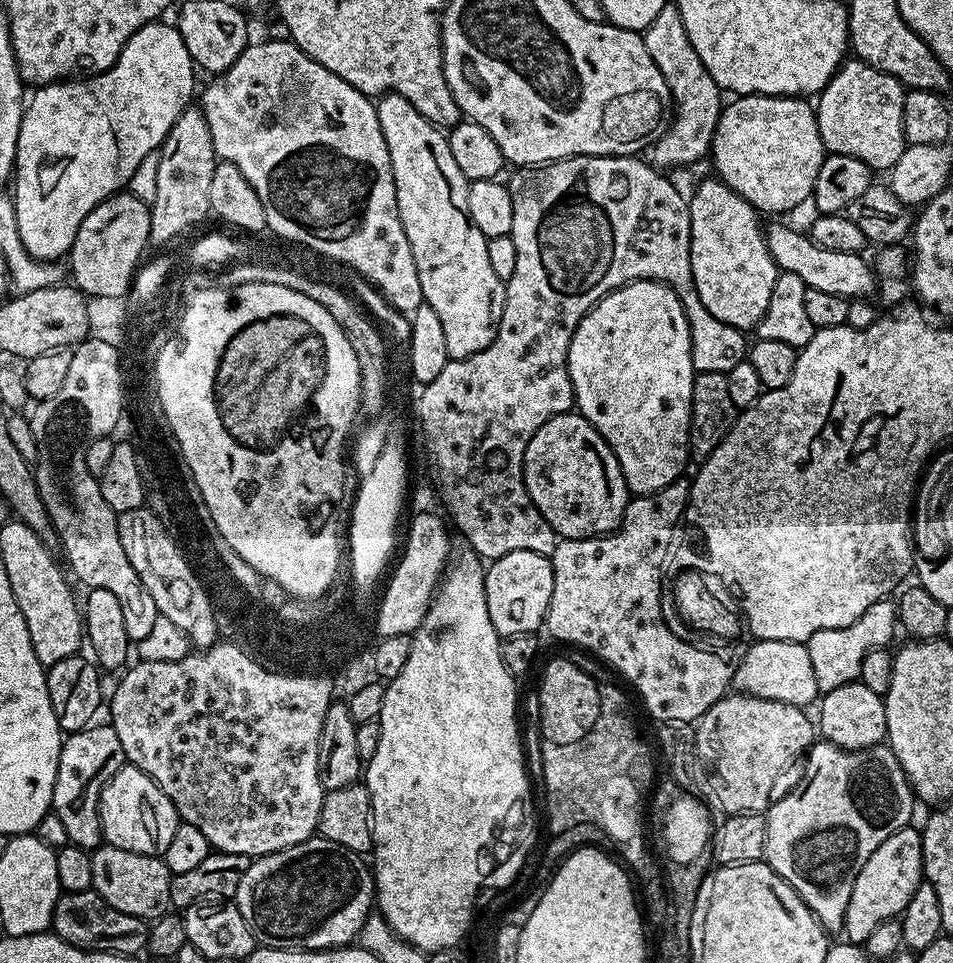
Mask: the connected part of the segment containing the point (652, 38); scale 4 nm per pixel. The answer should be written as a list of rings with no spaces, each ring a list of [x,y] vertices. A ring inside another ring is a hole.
[[[668,2],[662,10],[658,10],[658,18],[654,18],[654,22],[650,22],[650,26],[644,29],[643,33],[644,45],[650,54],[650,58],[654,58],[654,62],[658,66],[658,70],[662,74],[662,78],[666,78],[666,86],[672,95],[672,103],[684,116],[689,116],[692,120],[673,119],[671,128],[667,134],[647,149],[646,156],[653,168],[661,170],[669,170],[668,168],[684,168],[687,164],[692,164],[695,160],[700,160],[709,155],[712,147],[712,135],[716,129],[715,120],[720,117],[722,111],[722,89],[714,82],[714,78],[710,78],[710,74],[706,70],[706,66],[702,66],[702,58],[698,58],[698,50],[694,50],[694,46],[690,46],[690,38],[686,34],[686,26],[682,22],[682,14],[677,10],[675,3]]]

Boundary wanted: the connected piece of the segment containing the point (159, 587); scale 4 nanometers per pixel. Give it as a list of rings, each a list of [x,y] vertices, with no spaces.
[[[145,506],[121,512],[117,515],[116,525],[126,558],[160,614],[186,633],[193,647],[203,650],[217,643],[220,635],[211,597],[190,567],[183,549],[152,509]]]

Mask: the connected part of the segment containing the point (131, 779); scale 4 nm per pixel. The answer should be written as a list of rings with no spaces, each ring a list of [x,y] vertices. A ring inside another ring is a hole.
[[[125,763],[123,768],[119,768],[102,790],[100,795],[100,831],[103,839],[114,845],[115,848],[130,850],[134,854],[160,856],[166,850],[166,846],[170,846],[170,838],[174,838],[177,823],[178,817],[174,802],[170,802],[170,798],[166,798],[166,794],[161,788],[133,764]]]

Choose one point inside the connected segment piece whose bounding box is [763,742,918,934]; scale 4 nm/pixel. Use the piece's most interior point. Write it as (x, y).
(818, 836)

